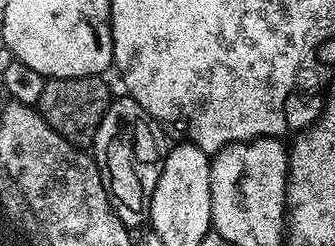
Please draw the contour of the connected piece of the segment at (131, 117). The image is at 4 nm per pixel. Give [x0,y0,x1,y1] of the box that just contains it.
[94,97,170,229]

